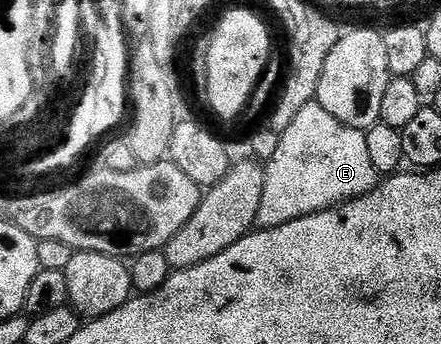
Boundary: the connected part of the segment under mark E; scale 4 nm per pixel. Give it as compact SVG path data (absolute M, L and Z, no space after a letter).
M314 100L310 104L306 104L306 108L302 108L302 112L298 112L298 116L294 116L290 128L279 131L280 139L278 140L278 148L274 151L274 156L264 166L264 187L262 188L262 204L258 204L258 216L256 217L256 226L261 230L269 230L270 228L278 228L282 224L290 224L292 220L305 218L311 214L317 214L323 210L330 210L333 206L343 206L345 202L352 201L353 198L361 198L363 194L369 194L373 188L378 185L378 175L374 164L370 164L370 155L366 148L366 133L363 130L354 130L334 120L334 116L330 116L330 112L326 112Z

